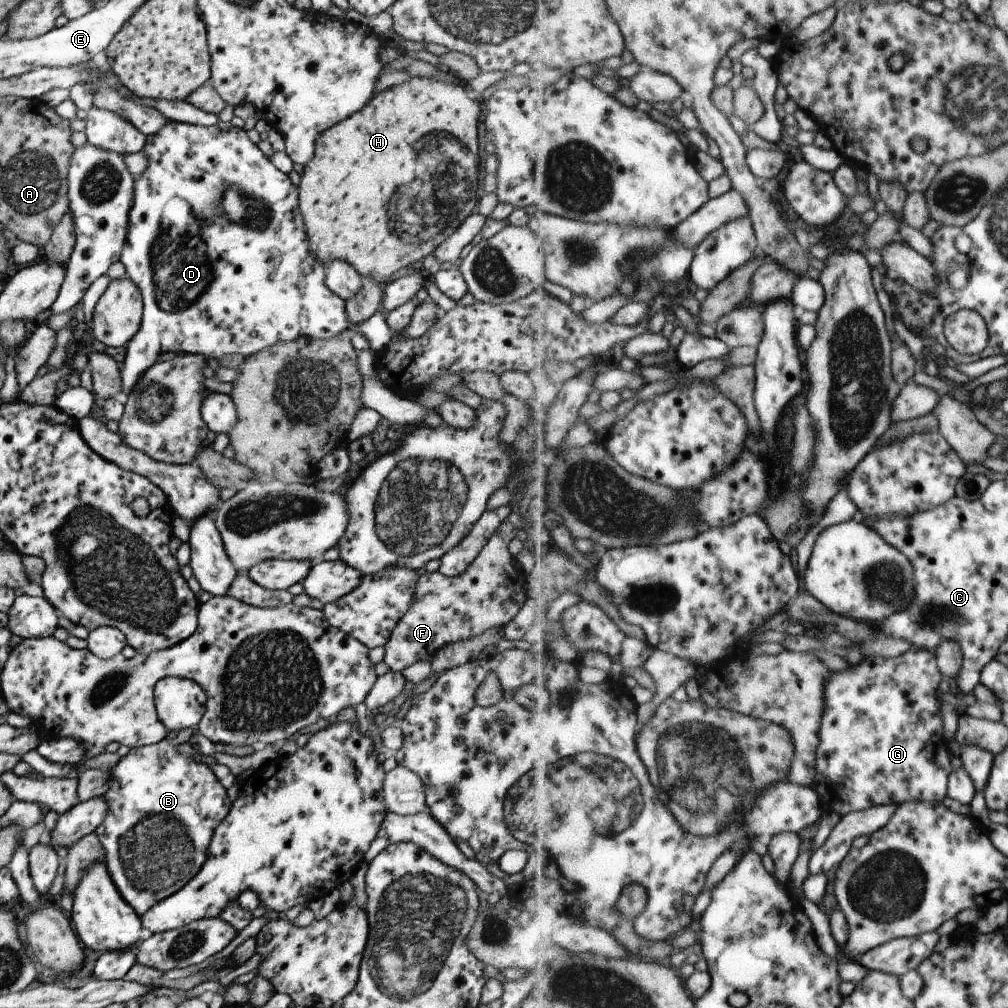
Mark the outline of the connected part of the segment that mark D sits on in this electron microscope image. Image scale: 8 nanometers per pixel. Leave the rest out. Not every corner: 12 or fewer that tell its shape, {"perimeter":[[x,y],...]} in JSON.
{"perimeter":[[245,129],[146,137],[119,261],[165,352],[358,332]]}

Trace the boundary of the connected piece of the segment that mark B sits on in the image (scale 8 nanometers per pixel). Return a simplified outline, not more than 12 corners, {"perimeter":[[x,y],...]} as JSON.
{"perimeter":[[166,738],[111,769],[94,830],[140,917],[200,869],[231,802]]}

